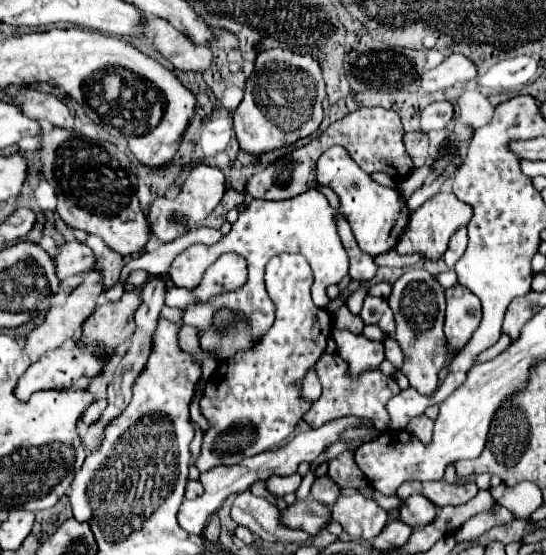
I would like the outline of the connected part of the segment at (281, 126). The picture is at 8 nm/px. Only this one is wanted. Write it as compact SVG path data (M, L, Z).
M282 49L260 53L256 59L256 71L246 81L244 99L234 111L234 131L240 149L260 157L312 135L324 119L324 97L320 65L310 55L296 55Z

